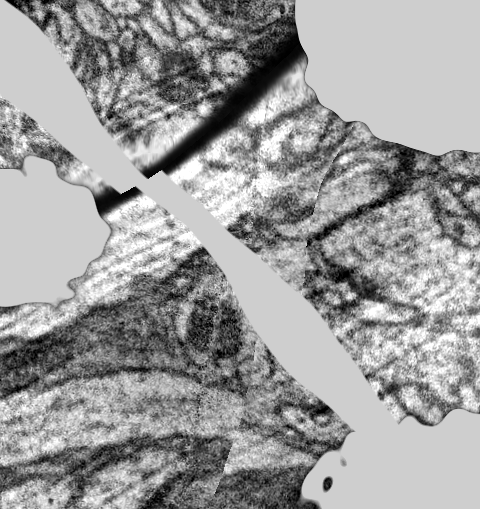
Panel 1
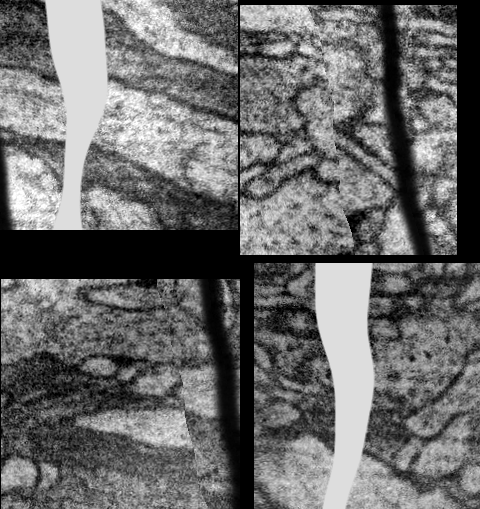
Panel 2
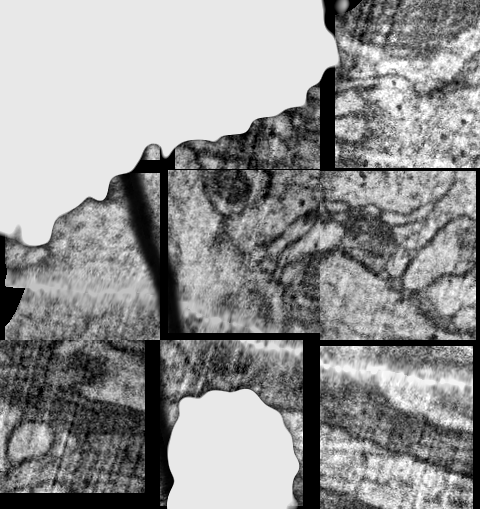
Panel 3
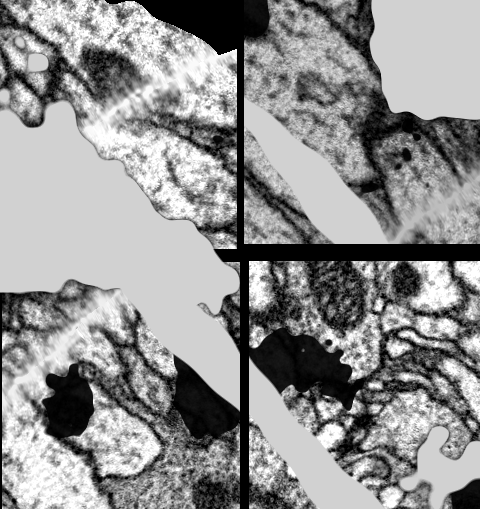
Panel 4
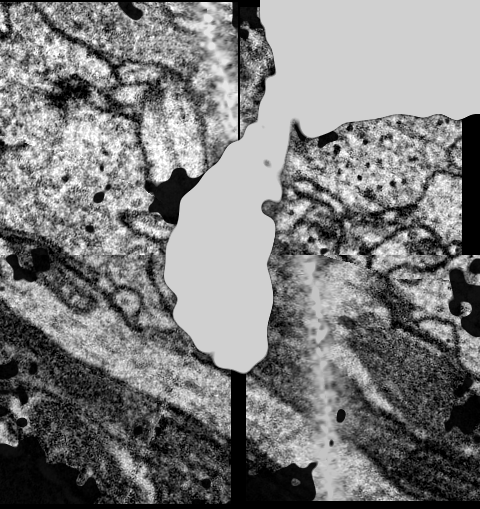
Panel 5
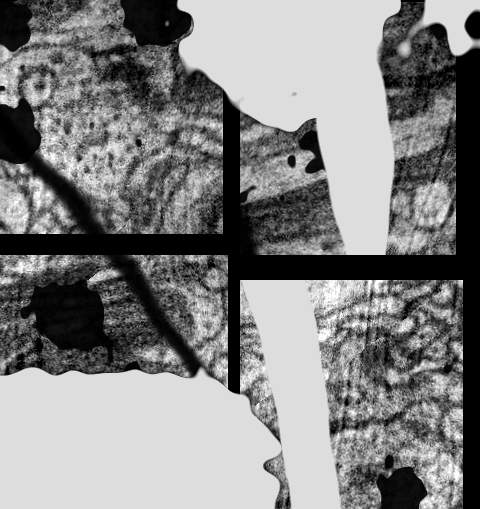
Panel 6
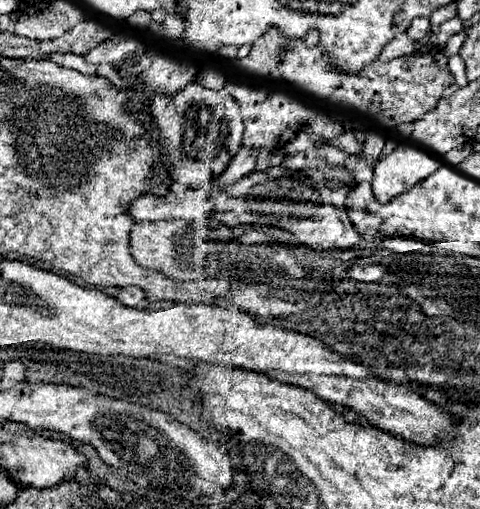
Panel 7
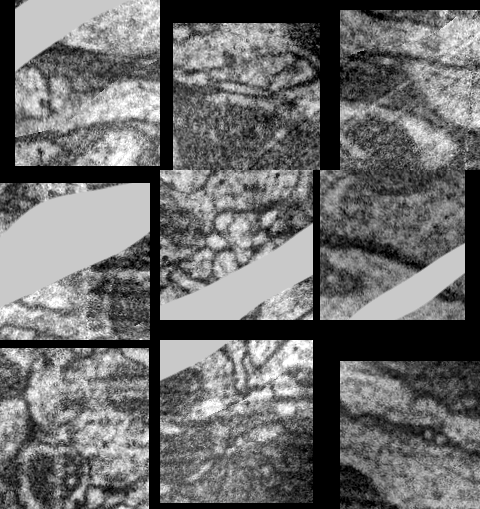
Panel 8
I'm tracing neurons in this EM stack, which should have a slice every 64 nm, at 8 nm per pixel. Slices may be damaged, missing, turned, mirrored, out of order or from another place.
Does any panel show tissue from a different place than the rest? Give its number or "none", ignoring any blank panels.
4

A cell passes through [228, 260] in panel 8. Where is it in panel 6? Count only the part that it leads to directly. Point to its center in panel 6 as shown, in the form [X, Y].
[42, 191]

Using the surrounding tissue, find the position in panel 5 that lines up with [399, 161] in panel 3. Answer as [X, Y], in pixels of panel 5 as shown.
[356, 157]

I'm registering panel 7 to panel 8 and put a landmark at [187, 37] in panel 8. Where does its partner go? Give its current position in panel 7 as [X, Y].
[14, 5]

